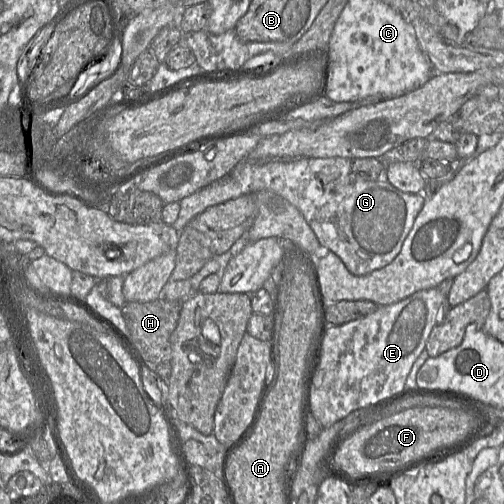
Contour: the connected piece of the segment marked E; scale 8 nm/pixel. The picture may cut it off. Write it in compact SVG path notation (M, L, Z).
M435 287L435 288L429 288L429 289L417 291L414 294L410 295L409 297L396 303L378 306L374 312L362 318L350 321L342 325L329 326L322 343L322 353L321 353L320 362L314 375L312 376L311 386L309 388L310 412L312 412L315 418L321 424L321 426L323 428L330 427L336 422L343 420L349 414L351 414L356 410L368 408L368 407L374 407L376 405L384 405L386 401L387 402L395 401L401 399L406 394L408 394L407 389L405 387L406 387L406 380L411 371L411 368L415 360L425 349L426 342L429 338L431 331L436 325L442 322L445 313L449 310L450 307L451 306L448 303L447 296L444 295L439 290L438 287Z

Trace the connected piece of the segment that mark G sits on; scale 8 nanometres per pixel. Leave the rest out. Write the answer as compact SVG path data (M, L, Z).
M343 157L296 158L265 162L241 161L225 177L179 200L179 215L171 226L180 232L193 218L211 206L244 195L256 194L259 191L271 191L299 210L322 247L336 254L352 274L364 276L385 267L399 254L417 215L423 208L425 195L402 192L390 184L385 177L378 180L355 180L355 177L351 176L350 179L350 171L351 160Z

